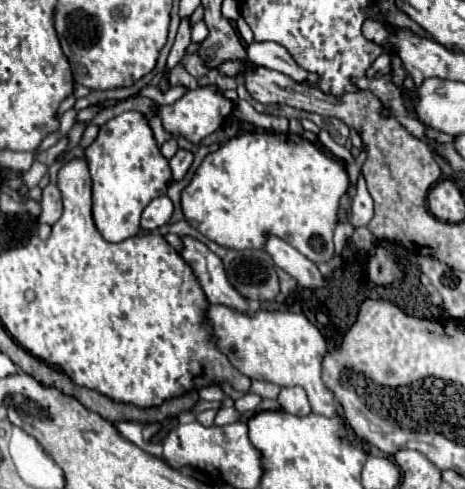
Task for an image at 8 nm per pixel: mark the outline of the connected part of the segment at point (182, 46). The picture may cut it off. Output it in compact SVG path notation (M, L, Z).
M183 19L178 28L177 39L167 59L167 69L171 69L185 55L185 49L189 47L189 43L191 43L191 25L189 19Z

